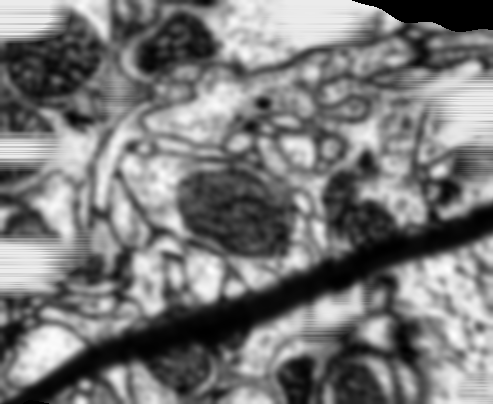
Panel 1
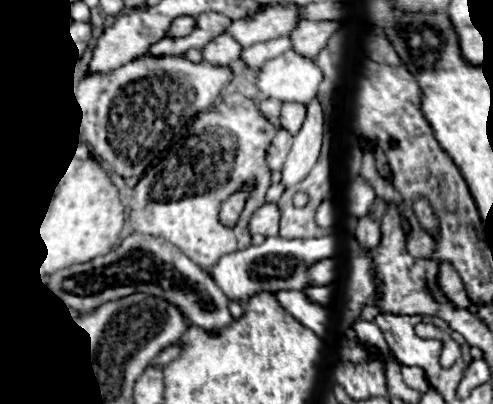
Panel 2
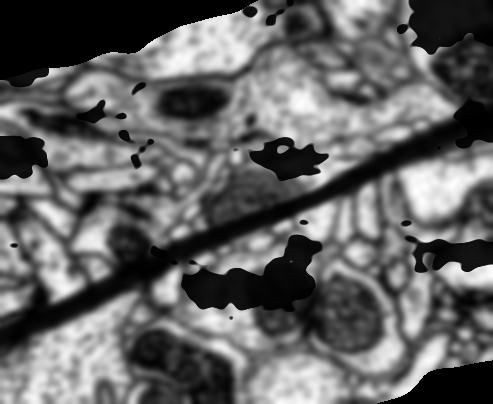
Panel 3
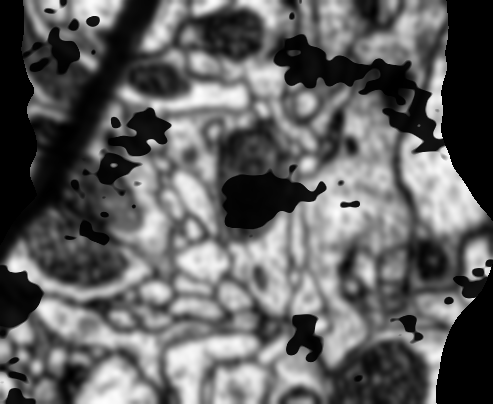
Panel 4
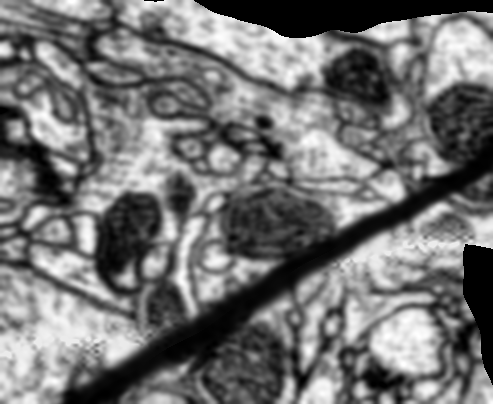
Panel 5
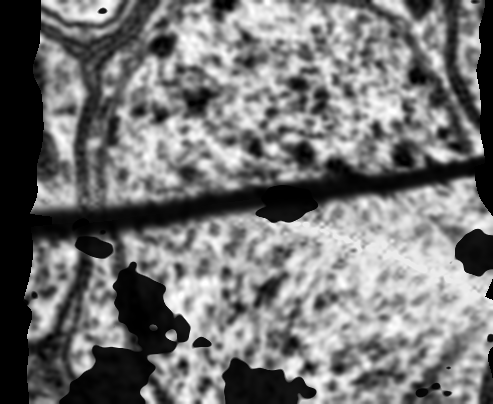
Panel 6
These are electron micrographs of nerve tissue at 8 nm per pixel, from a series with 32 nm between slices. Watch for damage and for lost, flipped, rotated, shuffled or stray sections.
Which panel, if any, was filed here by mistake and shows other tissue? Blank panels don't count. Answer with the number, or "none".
6

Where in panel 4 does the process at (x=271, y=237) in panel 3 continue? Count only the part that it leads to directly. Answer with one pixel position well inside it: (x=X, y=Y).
(x=171, y=206)

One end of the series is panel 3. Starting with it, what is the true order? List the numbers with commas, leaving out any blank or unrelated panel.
3, 4, 2, 5, 1

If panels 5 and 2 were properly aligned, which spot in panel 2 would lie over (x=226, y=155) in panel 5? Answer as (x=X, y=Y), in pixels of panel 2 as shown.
(x=361, y=191)

